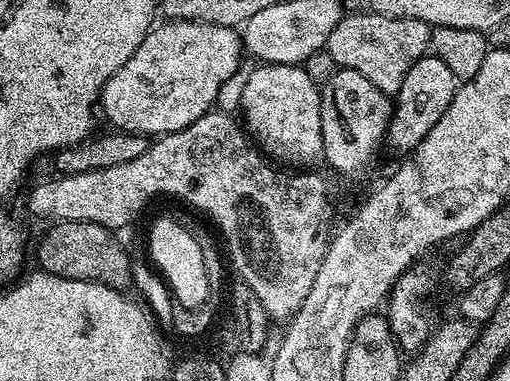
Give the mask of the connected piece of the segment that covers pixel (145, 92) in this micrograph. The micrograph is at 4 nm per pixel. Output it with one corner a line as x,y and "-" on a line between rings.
173,19
167,20
165,22
167,25
161,25
161,23
155,24
153,28
151,28
150,32
146,34
146,38
140,43
140,47
136,47
136,51
132,55
132,59
128,59
128,63
124,63
124,67
120,67
120,71
116,71
111,75
108,79
108,83
104,83
104,87
102,88
102,95
100,98
100,113
107,117
108,120
111,121
113,128
115,130
121,131
123,133
140,133
143,135
161,135
163,133
175,133
176,131
180,131
184,127
188,127
192,123
196,123
196,119
200,119
205,113
211,112
215,108
214,100
218,97
218,92
222,89
222,84
225,83
226,80
229,79
230,76
233,75
234,72
238,69
238,64
241,63
242,57
244,58
244,46
242,44
242,38
240,36
239,30
237,28
228,26
228,25
209,25
208,23
204,23
203,21
176,21

